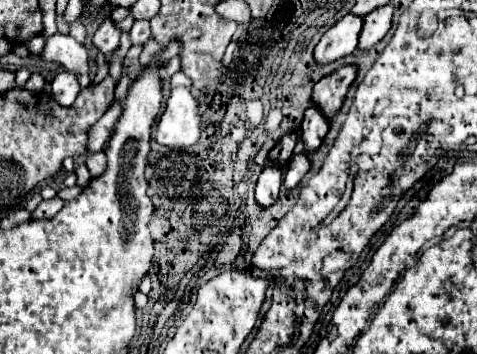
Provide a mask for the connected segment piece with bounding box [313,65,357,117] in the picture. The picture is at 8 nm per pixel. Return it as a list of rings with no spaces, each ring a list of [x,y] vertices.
[[[345,65],[329,73],[313,87],[313,103],[321,107],[321,111],[327,117],[333,117],[341,109],[355,77],[357,77],[357,65]]]

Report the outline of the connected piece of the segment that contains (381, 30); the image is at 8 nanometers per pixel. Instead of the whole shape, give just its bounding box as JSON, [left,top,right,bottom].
[359,3,393,49]

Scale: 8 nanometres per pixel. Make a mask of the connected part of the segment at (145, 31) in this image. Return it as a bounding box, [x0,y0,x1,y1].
[129,21,151,45]

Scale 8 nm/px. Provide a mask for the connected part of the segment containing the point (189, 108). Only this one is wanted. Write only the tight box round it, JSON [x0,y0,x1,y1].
[155,87,201,147]

